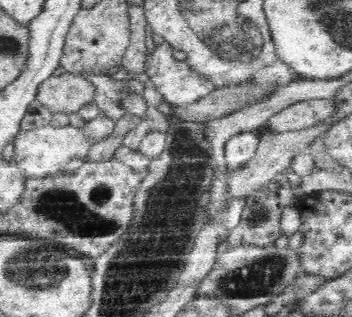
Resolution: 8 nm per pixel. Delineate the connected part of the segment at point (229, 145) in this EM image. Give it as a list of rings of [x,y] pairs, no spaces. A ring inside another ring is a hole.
[[[254,132],[236,134],[225,144],[226,170],[242,170],[256,154],[260,138]]]

